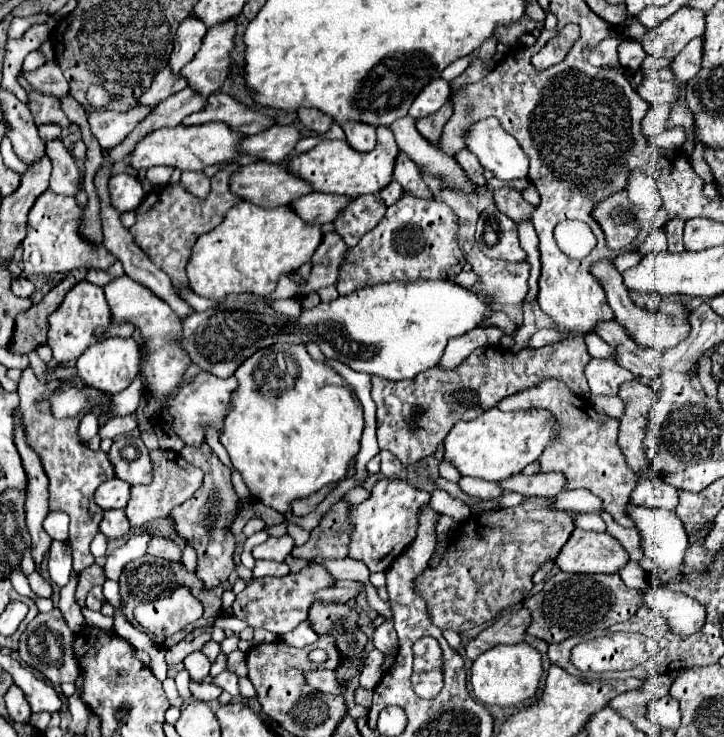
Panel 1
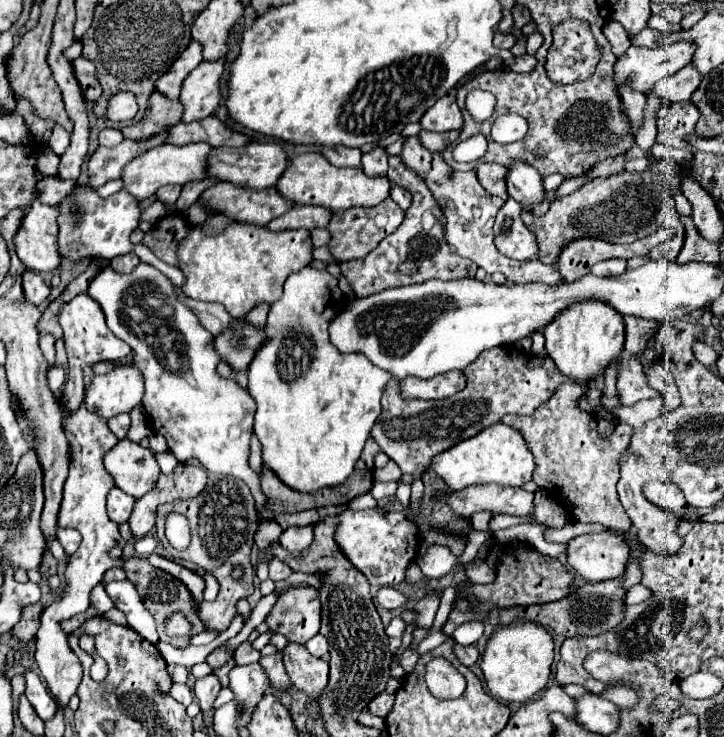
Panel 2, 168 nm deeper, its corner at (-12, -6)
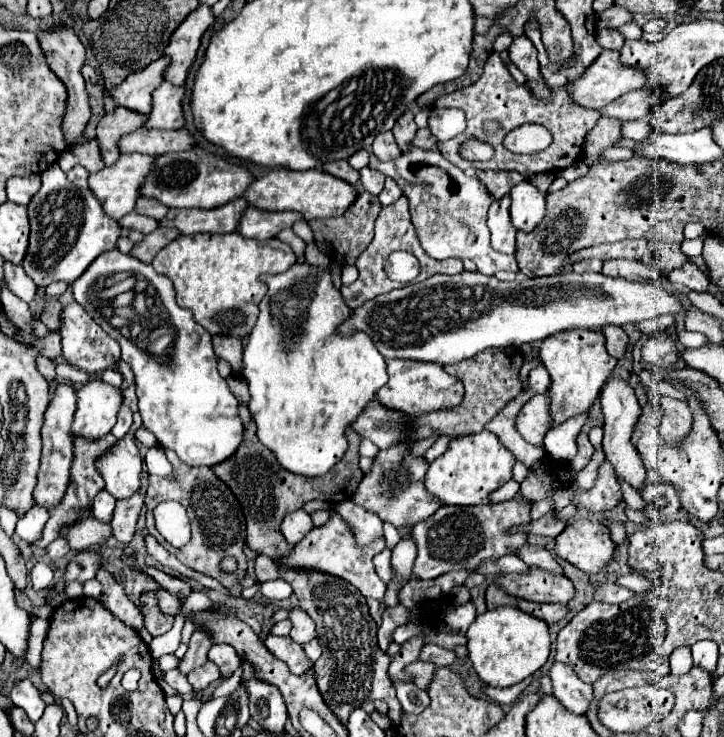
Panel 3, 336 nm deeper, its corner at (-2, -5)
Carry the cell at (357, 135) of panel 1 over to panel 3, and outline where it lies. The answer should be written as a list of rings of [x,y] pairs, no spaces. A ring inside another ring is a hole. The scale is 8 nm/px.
[[[362,167],[360,169],[360,185],[362,185],[362,189],[370,191],[372,195],[378,195],[384,187],[384,175],[372,167]]]

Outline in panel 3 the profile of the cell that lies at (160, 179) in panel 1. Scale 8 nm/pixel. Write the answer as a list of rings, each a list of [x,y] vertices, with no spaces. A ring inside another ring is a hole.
[[[140,197],[138,203],[136,203],[136,213],[148,215],[148,217],[154,217],[154,219],[162,219],[162,215],[168,213],[168,207],[162,205],[158,199],[152,199],[152,197]]]

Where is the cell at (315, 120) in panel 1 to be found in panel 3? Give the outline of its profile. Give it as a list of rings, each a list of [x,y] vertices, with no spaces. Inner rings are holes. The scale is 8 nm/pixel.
[[[346,159],[330,161],[330,163],[326,163],[322,169],[324,169],[326,173],[334,175],[334,177],[340,177],[340,179],[344,179],[344,181],[352,183],[352,185],[356,185],[356,183],[358,183],[358,171],[356,171],[356,169],[352,169],[352,167],[350,167],[350,163],[348,163]]]

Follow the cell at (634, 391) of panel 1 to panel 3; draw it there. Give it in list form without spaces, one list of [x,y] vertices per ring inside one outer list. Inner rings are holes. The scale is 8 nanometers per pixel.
[[[610,325],[610,327],[602,327],[602,333],[606,337],[606,349],[612,357],[616,359],[624,359],[626,355],[626,347],[628,347],[628,333],[618,327],[618,325]]]

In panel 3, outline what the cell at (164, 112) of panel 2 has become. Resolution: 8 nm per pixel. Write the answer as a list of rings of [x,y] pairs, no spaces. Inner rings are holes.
[[[116,107],[112,113],[102,117],[102,121],[96,127],[96,137],[102,143],[102,155],[106,159],[106,165],[112,165],[120,157],[118,139],[128,135],[130,131],[142,129],[146,121],[146,113],[138,113],[128,107]]]

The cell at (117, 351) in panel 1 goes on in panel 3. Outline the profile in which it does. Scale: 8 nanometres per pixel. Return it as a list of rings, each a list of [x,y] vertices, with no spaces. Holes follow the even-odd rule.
[[[90,379],[78,389],[76,395],[78,409],[72,431],[76,435],[86,435],[88,439],[98,439],[110,433],[124,401],[122,389],[102,379]]]

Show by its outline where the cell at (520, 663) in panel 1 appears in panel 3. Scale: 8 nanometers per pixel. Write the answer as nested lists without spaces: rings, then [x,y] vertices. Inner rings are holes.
[[[496,607],[476,617],[466,631],[468,657],[476,675],[490,687],[512,687],[538,671],[550,655],[548,625],[514,607]]]

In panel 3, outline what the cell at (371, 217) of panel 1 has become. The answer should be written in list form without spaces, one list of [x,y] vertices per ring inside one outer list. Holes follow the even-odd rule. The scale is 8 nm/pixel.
[[[362,191],[360,197],[354,201],[354,205],[346,211],[346,215],[334,217],[334,219],[312,219],[312,221],[308,221],[310,229],[314,231],[316,247],[340,265],[354,265],[356,255],[362,253],[374,237],[374,221],[378,217],[380,209],[382,209],[382,205],[380,205],[378,197],[370,195],[368,191]]]

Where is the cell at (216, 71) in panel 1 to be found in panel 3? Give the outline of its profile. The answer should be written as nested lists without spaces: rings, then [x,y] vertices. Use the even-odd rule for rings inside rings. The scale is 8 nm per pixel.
[[[164,81],[154,91],[154,107],[148,117],[146,127],[154,129],[180,129],[184,127],[184,109],[182,99],[186,95],[186,85],[172,85],[170,81]]]

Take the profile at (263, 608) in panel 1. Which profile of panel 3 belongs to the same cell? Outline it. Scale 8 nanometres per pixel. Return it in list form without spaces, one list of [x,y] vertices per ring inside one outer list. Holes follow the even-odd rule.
[[[300,607],[288,609],[288,611],[290,611],[288,619],[292,621],[290,637],[292,637],[296,643],[300,643],[300,645],[304,645],[304,643],[308,643],[310,639],[314,639],[314,637],[316,637],[316,625],[314,625],[314,621],[310,619],[310,615],[308,615],[304,609],[300,609]]]

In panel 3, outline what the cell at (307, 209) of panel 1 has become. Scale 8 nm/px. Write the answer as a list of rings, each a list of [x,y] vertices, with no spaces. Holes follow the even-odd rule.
[[[246,209],[238,233],[264,241],[276,237],[280,229],[292,227],[296,221],[304,221],[304,215],[298,211],[262,211],[262,209]]]

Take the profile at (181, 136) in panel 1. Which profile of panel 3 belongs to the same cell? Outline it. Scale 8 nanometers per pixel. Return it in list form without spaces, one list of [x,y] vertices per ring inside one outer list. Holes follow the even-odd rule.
[[[124,153],[114,165],[104,167],[98,173],[90,173],[88,179],[88,187],[90,191],[94,191],[94,195],[98,197],[98,201],[102,203],[104,211],[114,217],[114,219],[122,219],[126,213],[130,213],[138,201],[138,197],[142,195],[142,183],[146,181],[146,177],[150,175],[154,163],[158,157],[154,155],[142,155],[142,153]]]

